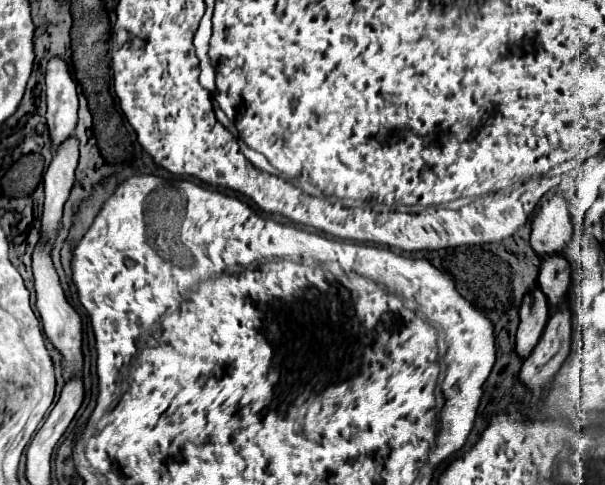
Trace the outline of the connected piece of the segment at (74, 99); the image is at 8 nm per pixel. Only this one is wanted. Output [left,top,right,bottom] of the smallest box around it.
[46,55,78,145]

